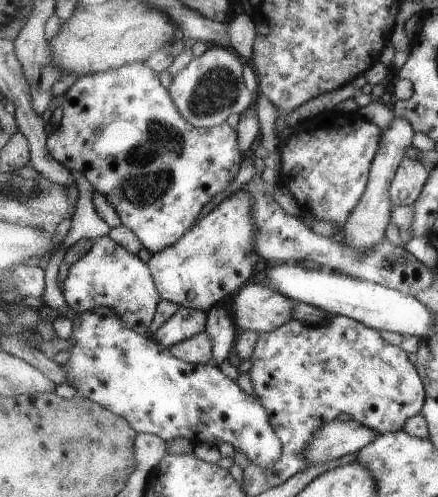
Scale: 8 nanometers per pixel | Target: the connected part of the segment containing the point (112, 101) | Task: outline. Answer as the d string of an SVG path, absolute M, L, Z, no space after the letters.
M135 61L124 64L122 67L116 69L89 73L77 79L63 96L65 101L59 104L63 112L61 123L48 136L50 153L57 161L64 164L72 172L83 172L96 190L108 201L108 204L113 206L121 222L134 232L143 246L145 246L152 255L177 244L181 238L185 236L185 233L190 231L196 224L197 216L201 214L201 210L205 208L205 204L207 204L209 200L213 200L215 194L219 194L224 188L227 188L227 186L233 182L233 178L239 174L241 166L243 166L245 156L240 149L238 130L235 130L233 126L229 126L226 121L214 127L193 126L183 114L181 114L180 108L177 108L170 90L167 90L167 88L161 84L161 78L159 78L158 72L149 66L148 61Z

